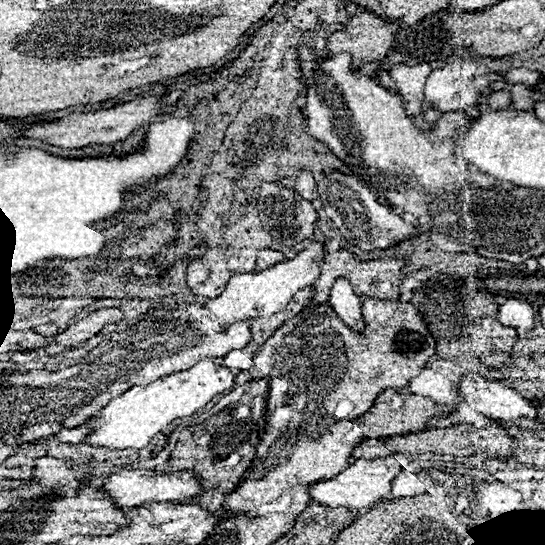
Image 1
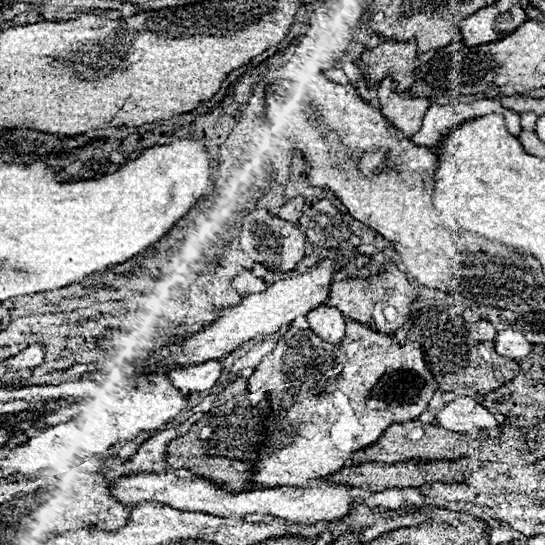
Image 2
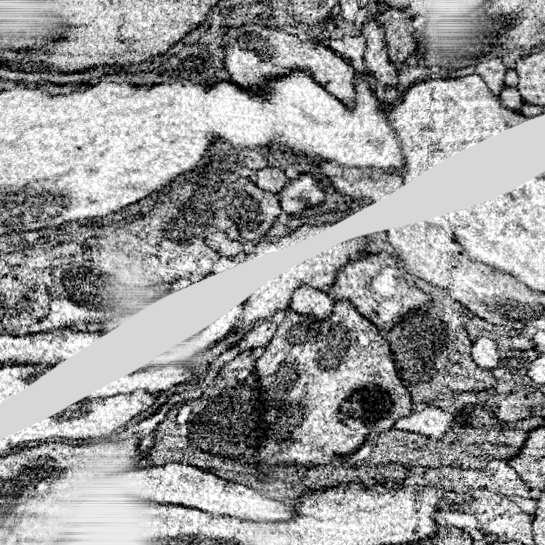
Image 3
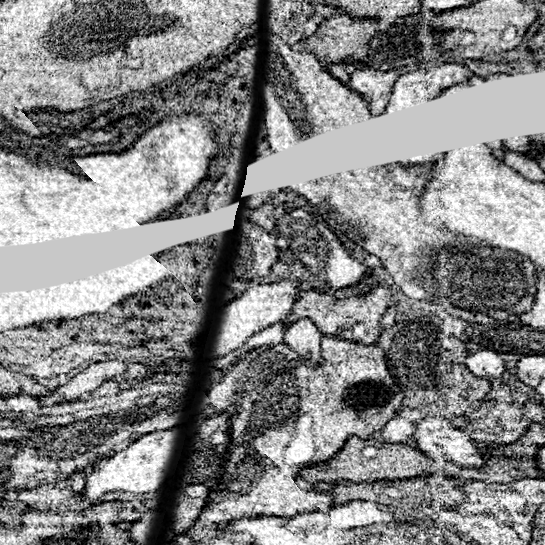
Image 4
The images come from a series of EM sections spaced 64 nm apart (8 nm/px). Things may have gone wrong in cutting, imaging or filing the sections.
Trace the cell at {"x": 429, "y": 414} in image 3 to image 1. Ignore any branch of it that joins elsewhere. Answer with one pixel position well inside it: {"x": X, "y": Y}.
{"x": 494, "y": 399}

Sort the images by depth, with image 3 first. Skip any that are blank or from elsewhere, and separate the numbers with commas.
3, 2, 4, 1

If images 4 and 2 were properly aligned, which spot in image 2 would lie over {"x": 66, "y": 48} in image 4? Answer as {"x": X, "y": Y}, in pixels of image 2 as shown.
{"x": 52, "y": 82}

